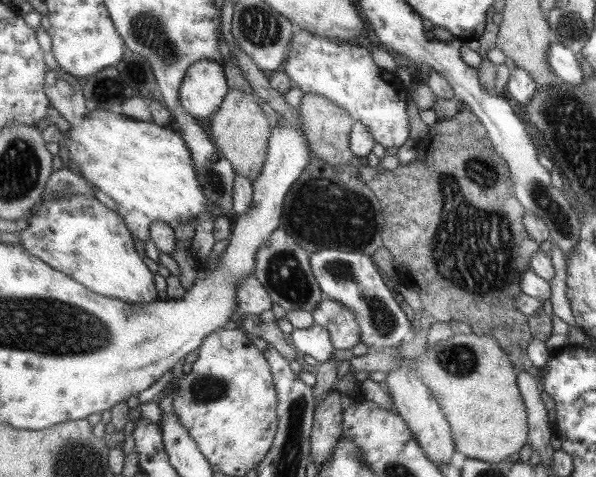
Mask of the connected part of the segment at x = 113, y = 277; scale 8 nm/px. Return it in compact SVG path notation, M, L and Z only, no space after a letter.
M69 196L39 203L28 216L31 224L20 233L23 245L72 276L87 289L127 303L157 301L155 274L135 250L133 233L119 213L105 207L93 196Z

